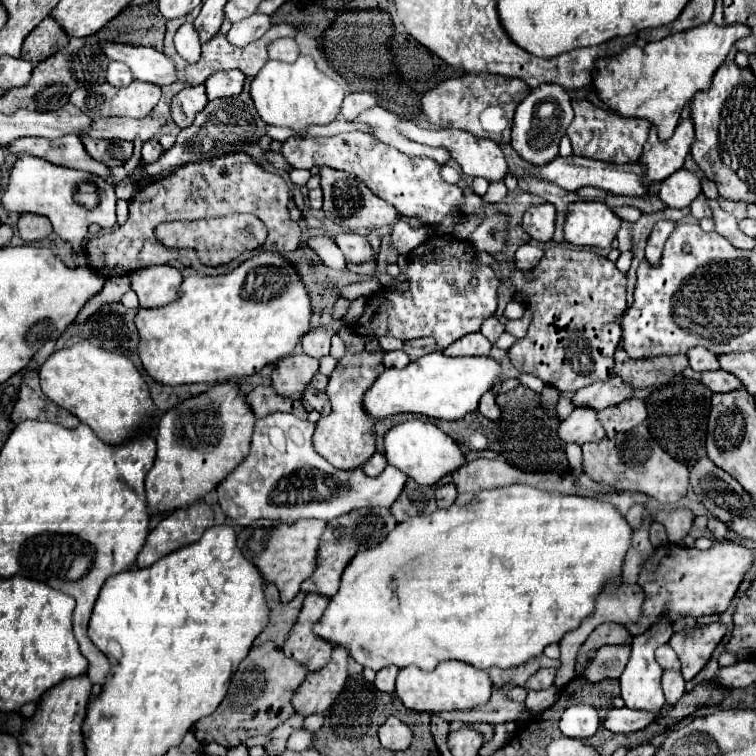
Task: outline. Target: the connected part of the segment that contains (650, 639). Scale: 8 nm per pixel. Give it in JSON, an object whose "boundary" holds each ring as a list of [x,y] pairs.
{"boundary":[[[655,623],[643,635],[633,637],[631,659],[629,659],[623,675],[619,677],[619,681],[621,681],[621,697],[625,701],[625,707],[637,709],[637,711],[651,711],[651,713],[657,713],[657,711],[661,711],[665,707],[665,695],[663,695],[663,689],[661,689],[661,673],[663,673],[663,669],[655,661],[653,653],[655,653],[655,649],[659,645],[667,643],[671,635],[673,635],[671,623]]]}

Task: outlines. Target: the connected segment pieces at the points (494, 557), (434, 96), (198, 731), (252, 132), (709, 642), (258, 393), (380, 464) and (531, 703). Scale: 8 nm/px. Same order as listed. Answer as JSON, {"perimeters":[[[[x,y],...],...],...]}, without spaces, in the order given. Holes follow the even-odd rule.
{"perimeters":[[[[509,485],[501,489],[481,491],[471,503],[463,507],[451,505],[447,509],[437,509],[431,515],[409,517],[403,523],[399,523],[383,543],[379,543],[373,549],[357,553],[347,563],[341,575],[339,591],[335,597],[329,599],[329,605],[319,623],[315,623],[313,633],[327,643],[345,647],[349,651],[349,657],[353,657],[363,667],[371,667],[373,671],[379,671],[387,665],[397,665],[399,669],[407,665],[417,665],[423,671],[433,671],[441,661],[449,659],[471,663],[477,669],[489,669],[493,665],[501,669],[511,669],[529,661],[531,657],[541,655],[547,645],[559,643],[565,633],[577,629],[581,621],[593,613],[595,599],[599,597],[601,587],[609,579],[621,577],[621,563],[629,547],[631,547],[631,527],[621,517],[621,513],[609,503],[579,495],[547,493],[529,485]]],[[[465,73],[465,75],[461,75],[461,77],[455,77],[455,79],[447,79],[447,81],[443,81],[443,83],[439,83],[435,89],[431,89],[431,91],[427,91],[423,97],[421,97],[421,109],[423,109],[423,115],[425,115],[425,119],[429,121],[429,123],[433,123],[433,125],[439,125],[441,129],[461,129],[461,131],[469,131],[471,135],[475,135],[475,137],[485,137],[485,139],[493,139],[493,141],[497,141],[497,143],[509,143],[509,125],[511,125],[511,121],[513,121],[513,113],[515,113],[515,109],[517,109],[517,105],[529,95],[529,87],[521,81],[521,79],[515,79],[515,77],[503,77],[503,75],[489,75],[489,73],[479,73],[479,75],[473,75],[473,73]],[[491,105],[499,105],[499,107],[503,107],[503,111],[505,111],[505,117],[507,117],[507,121],[509,121],[509,125],[507,125],[507,129],[505,131],[501,131],[501,133],[489,133],[489,131],[485,131],[483,127],[481,127],[481,121],[479,121],[479,115],[487,109],[487,107],[491,107]]],[[[271,643],[253,647],[249,655],[239,663],[239,669],[235,671],[221,705],[211,715],[195,723],[195,739],[203,745],[219,743],[231,749],[253,735],[267,735],[295,713],[291,697],[305,677],[307,671],[301,671],[293,659],[285,659],[285,655],[281,655],[281,651]]],[[[239,97],[209,101],[207,107],[195,117],[193,127],[187,127],[177,135],[175,147],[165,151],[159,161],[155,161],[151,165],[145,165],[141,181],[147,181],[149,177],[157,177],[157,175],[161,177],[163,173],[169,173],[173,167],[181,167],[185,163],[217,159],[217,157],[229,155],[229,153],[241,153],[247,145],[251,145],[259,139],[257,117],[259,115],[257,115],[255,107],[243,103]]],[[[711,623],[711,625],[697,625],[691,631],[681,631],[671,637],[669,645],[681,659],[681,673],[685,681],[693,679],[705,667],[723,635],[725,625]]],[[[259,385],[247,395],[247,399],[249,399],[249,403],[251,403],[257,417],[267,417],[269,413],[283,411],[283,413],[293,413],[299,419],[307,419],[307,411],[305,411],[301,401],[285,399],[273,387]]],[[[375,453],[375,455],[365,463],[363,471],[365,471],[365,475],[369,475],[369,477],[377,477],[377,475],[383,473],[385,467],[387,467],[387,459],[385,459],[381,453]]],[[[549,687],[543,691],[529,691],[529,695],[525,699],[525,707],[531,713],[543,713],[551,705],[555,705],[557,699],[559,699],[559,691],[555,687]]]]}

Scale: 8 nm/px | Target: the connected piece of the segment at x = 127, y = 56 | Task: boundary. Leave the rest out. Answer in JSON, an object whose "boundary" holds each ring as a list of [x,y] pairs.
{"boundary":[[[103,45],[105,55],[111,61],[127,63],[137,81],[147,81],[153,85],[171,85],[177,81],[175,63],[161,51],[153,47],[123,47],[123,45]]]}

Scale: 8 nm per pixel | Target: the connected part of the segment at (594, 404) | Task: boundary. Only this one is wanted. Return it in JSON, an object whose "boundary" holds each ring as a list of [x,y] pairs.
{"boundary":[[[613,375],[605,383],[591,383],[589,387],[575,391],[571,401],[573,401],[573,407],[591,407],[595,411],[601,411],[605,407],[611,407],[629,399],[631,395],[633,395],[633,389],[625,387],[625,383],[621,383],[621,379]]]}

